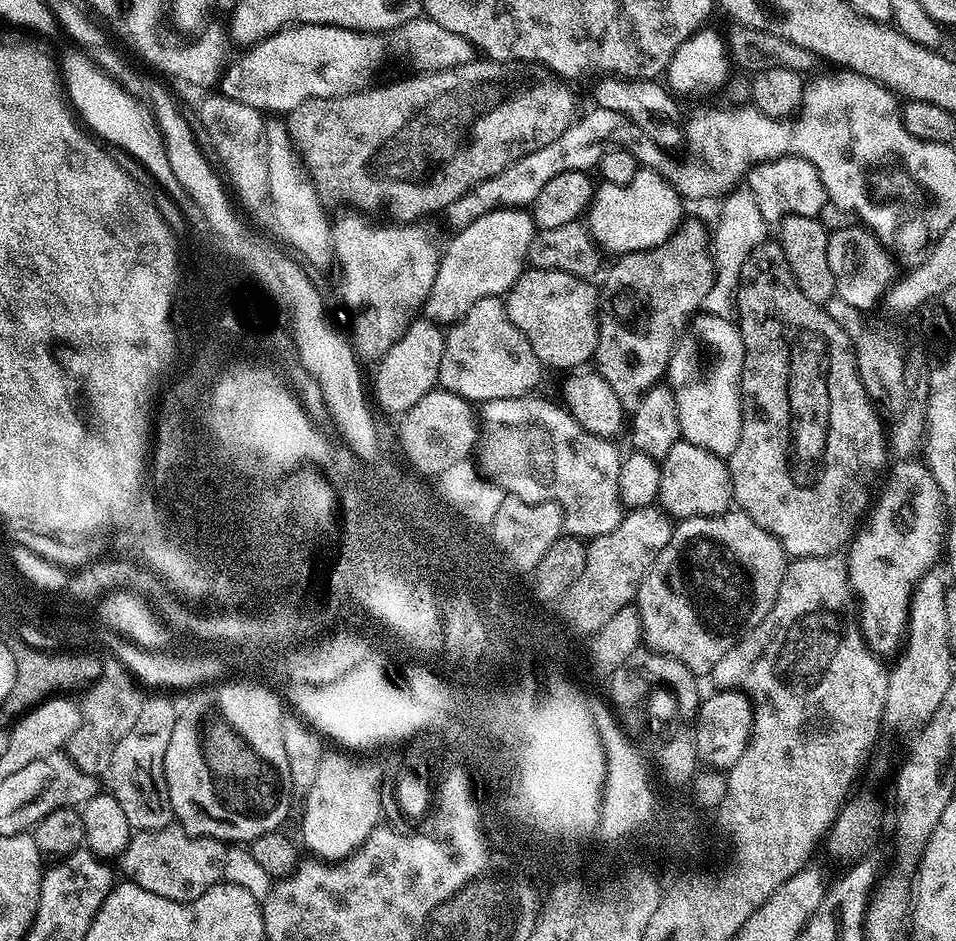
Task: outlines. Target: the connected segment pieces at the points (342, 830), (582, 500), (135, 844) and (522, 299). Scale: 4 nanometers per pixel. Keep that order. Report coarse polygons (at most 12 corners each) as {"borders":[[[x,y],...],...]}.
{"borders":[[[329,751],[302,797],[313,857],[345,860],[381,823],[379,766]],[[559,403],[478,408],[483,471],[593,538],[622,522],[622,452]],[[169,826],[133,834],[127,883],[191,904],[224,880],[228,849]],[[529,267],[510,322],[548,368],[580,370],[598,342],[598,288]]]}

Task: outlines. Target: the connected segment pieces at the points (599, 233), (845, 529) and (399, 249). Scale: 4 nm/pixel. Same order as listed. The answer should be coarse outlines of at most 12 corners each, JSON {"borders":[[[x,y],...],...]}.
{"borders":[[[640,167],[601,183],[586,213],[607,253],[665,242],[685,219],[676,187]],[[779,239],[746,258],[732,498],[789,557],[847,549],[792,468],[820,448],[822,370],[798,344],[836,332]],[[335,217],[350,343],[379,361],[428,300],[441,245],[416,222]]]}

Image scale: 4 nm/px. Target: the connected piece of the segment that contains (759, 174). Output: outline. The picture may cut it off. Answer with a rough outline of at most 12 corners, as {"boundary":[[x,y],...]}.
{"boundary":[[806,158],[748,170],[762,218],[819,217],[829,203]]}

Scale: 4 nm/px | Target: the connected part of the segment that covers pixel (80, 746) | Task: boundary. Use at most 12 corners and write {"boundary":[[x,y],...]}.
{"boundary":[[135,679],[97,680],[66,745],[87,776],[107,773],[114,746],[146,707]]}

